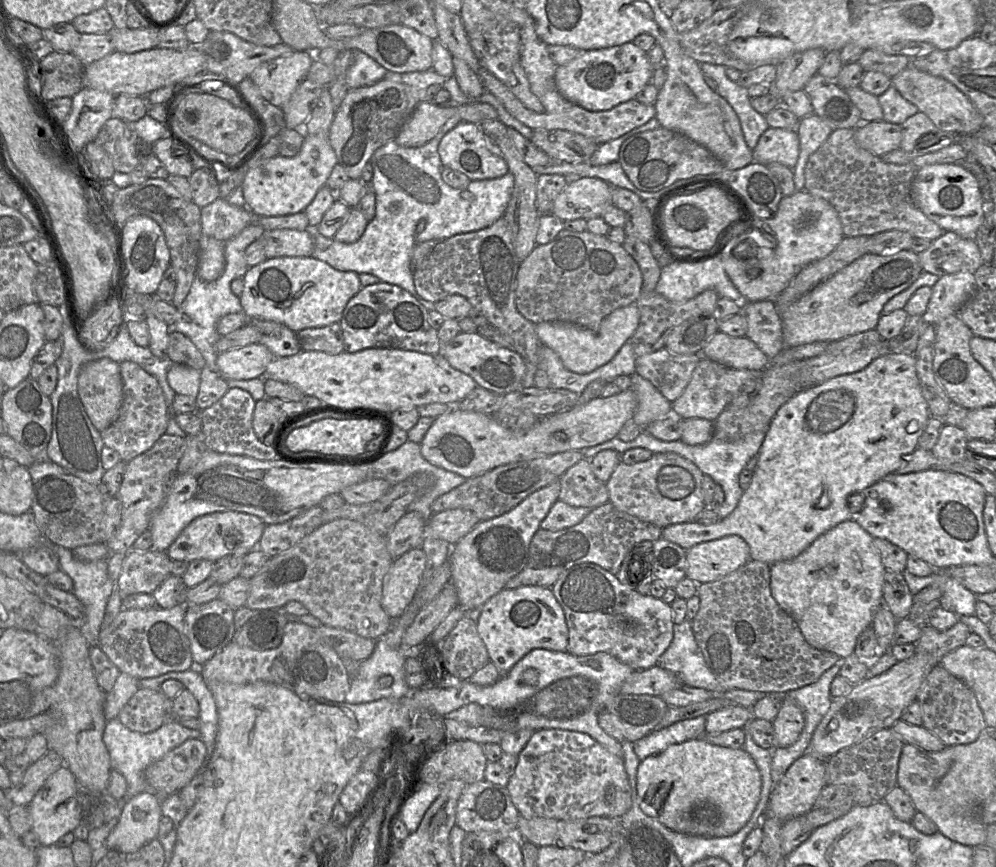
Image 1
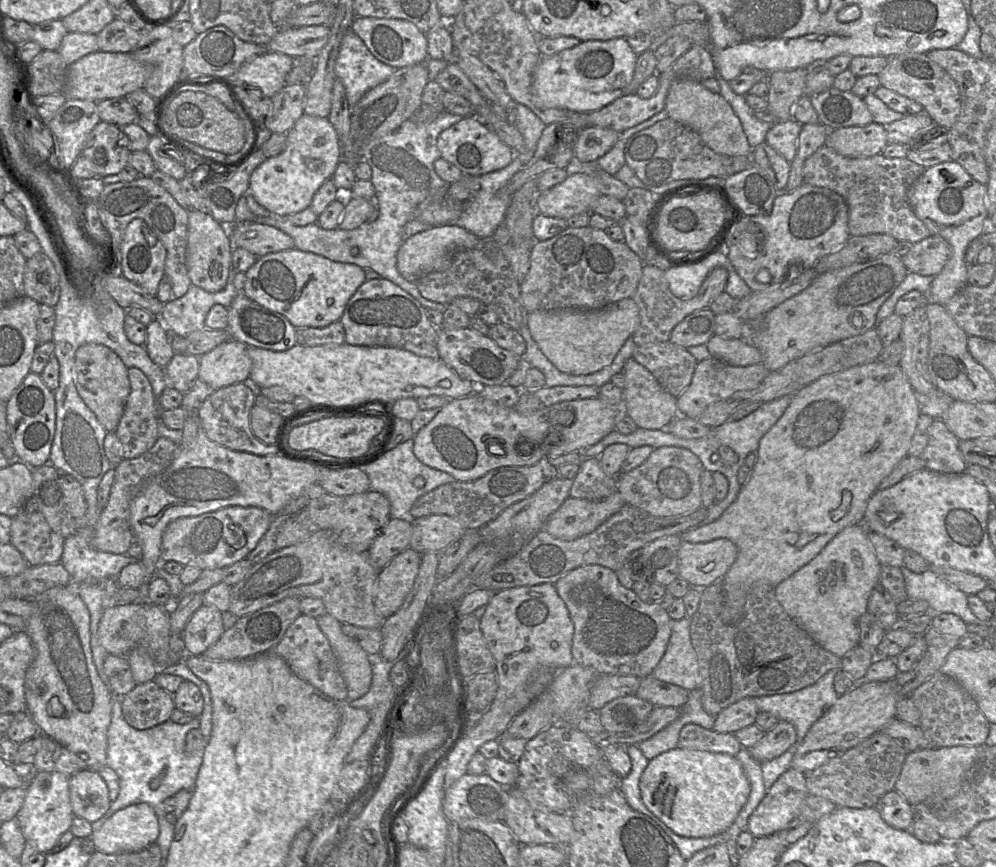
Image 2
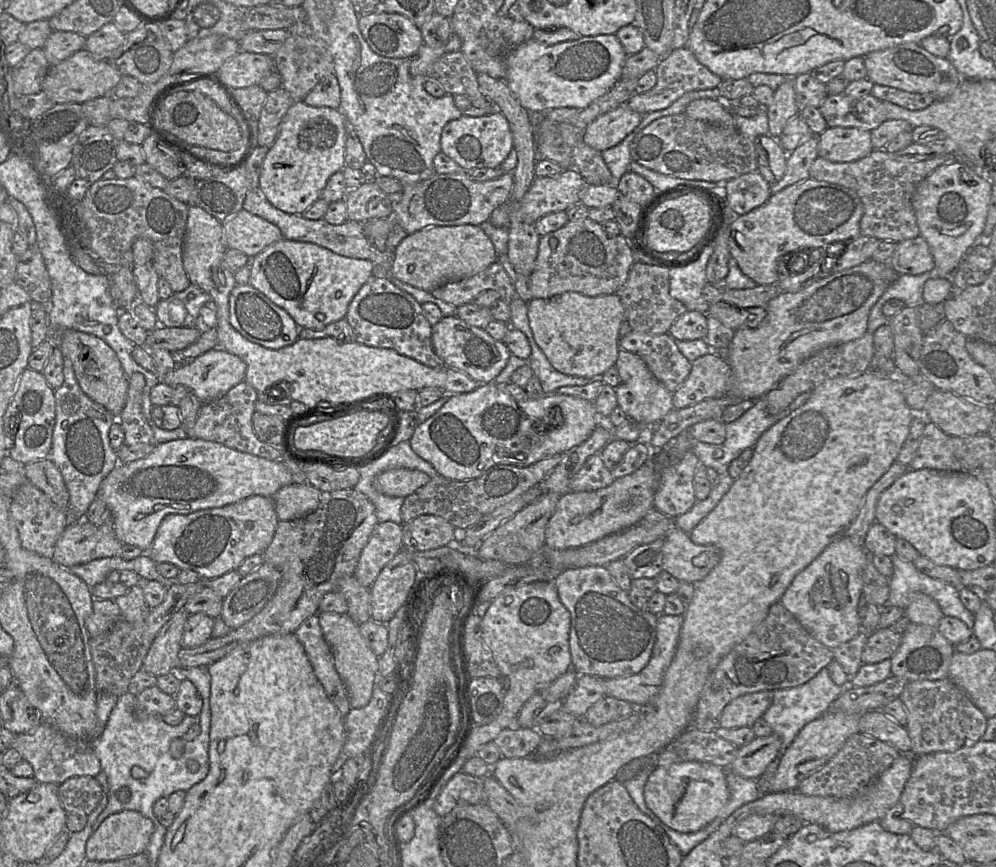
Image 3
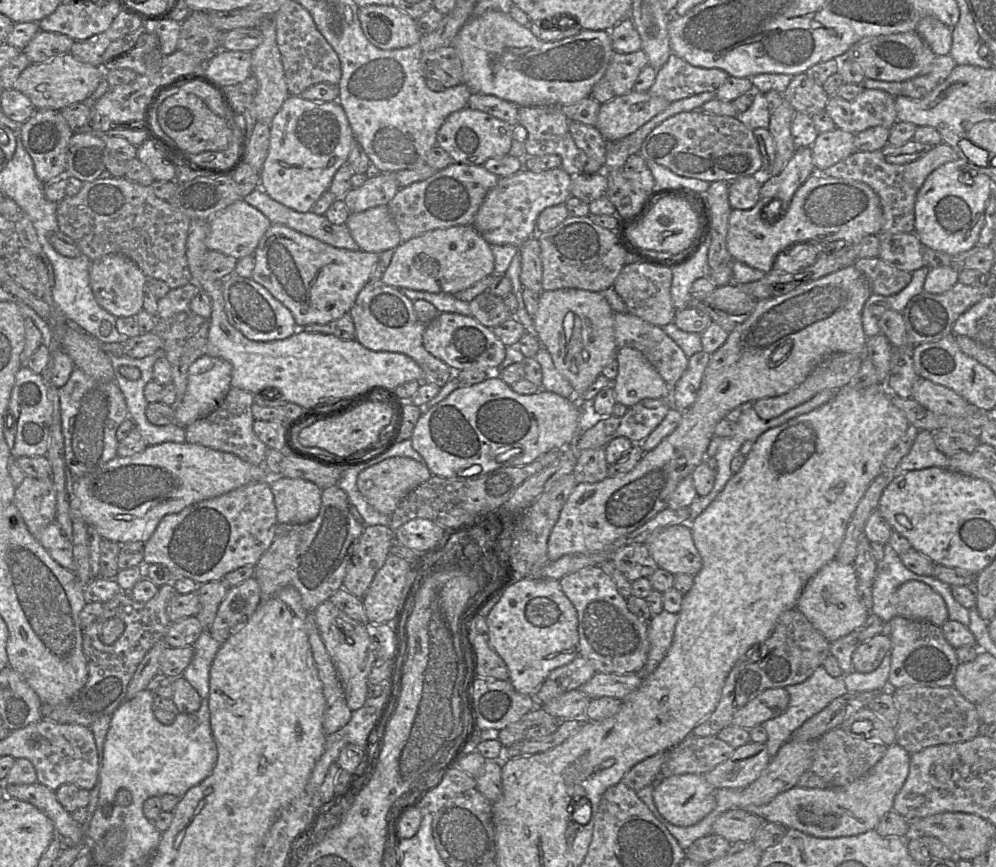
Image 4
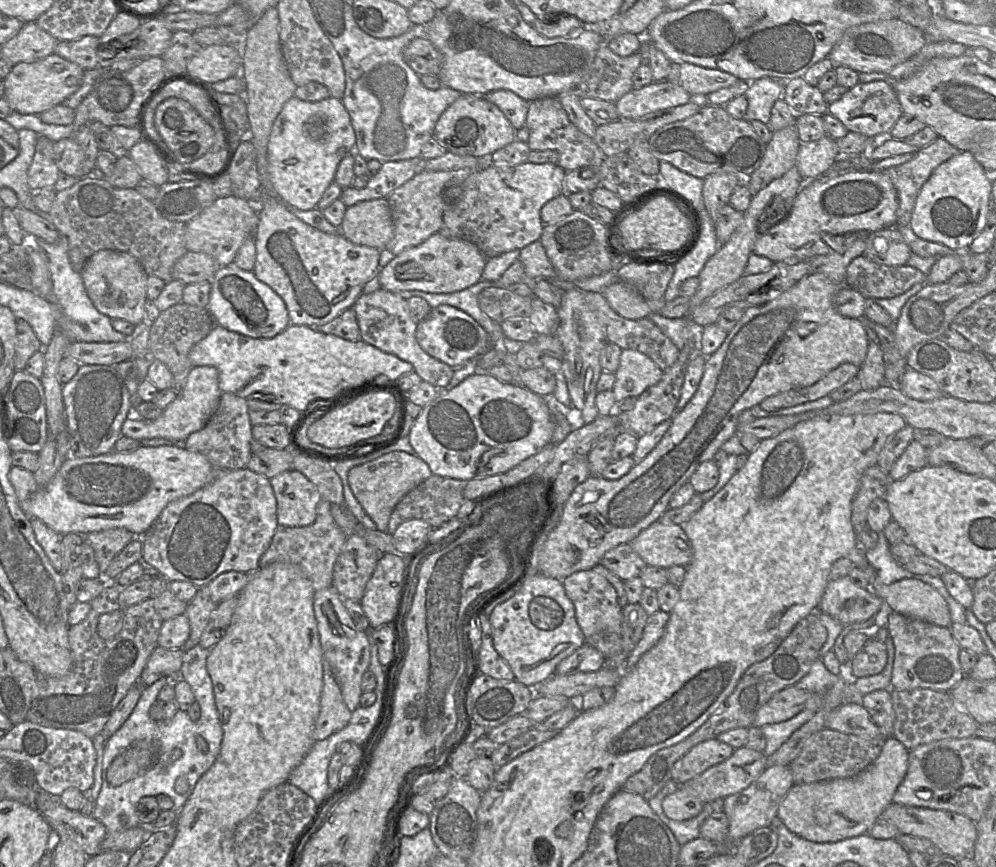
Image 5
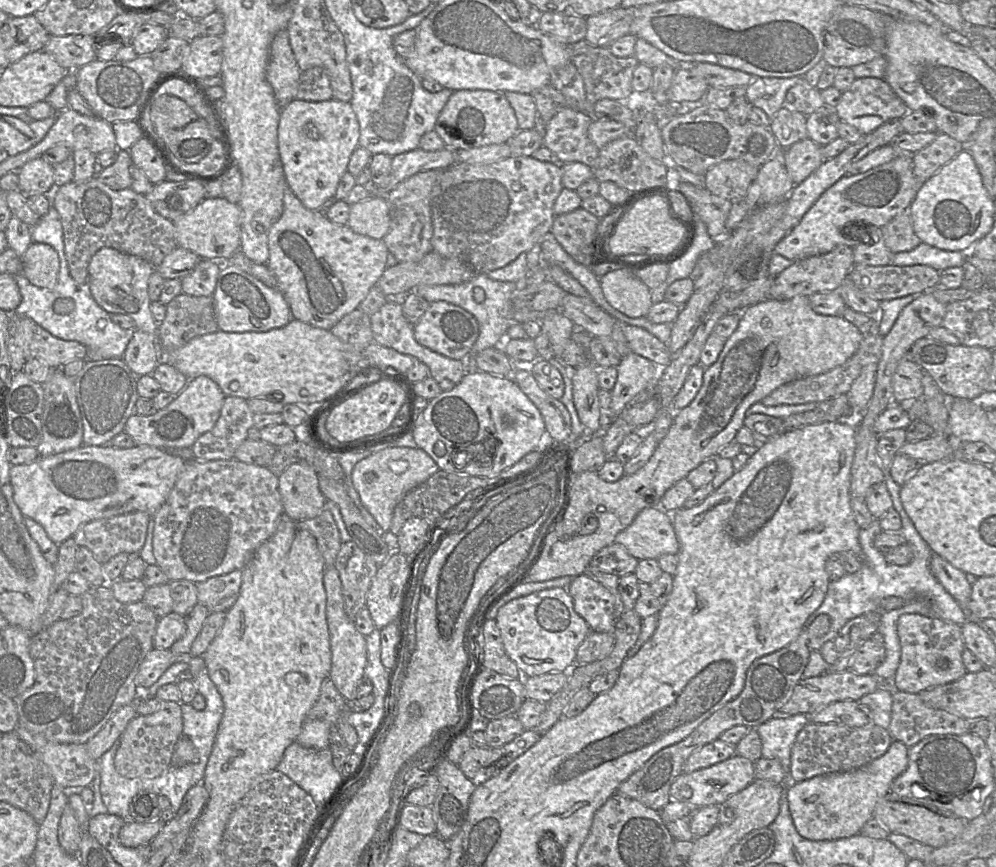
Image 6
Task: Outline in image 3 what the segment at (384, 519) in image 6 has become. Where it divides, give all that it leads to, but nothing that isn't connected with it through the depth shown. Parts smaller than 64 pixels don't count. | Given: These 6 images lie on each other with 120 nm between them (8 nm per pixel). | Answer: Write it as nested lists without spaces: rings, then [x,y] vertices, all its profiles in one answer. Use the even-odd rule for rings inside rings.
[[[395,468],[379,473],[373,487],[380,493],[405,498],[430,481],[430,477],[419,470]]]

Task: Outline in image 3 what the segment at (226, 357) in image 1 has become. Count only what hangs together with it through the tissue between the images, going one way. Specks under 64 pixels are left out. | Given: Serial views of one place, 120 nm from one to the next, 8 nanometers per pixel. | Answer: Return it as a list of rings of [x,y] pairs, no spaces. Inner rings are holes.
[[[135,346],[131,355],[138,365],[155,374],[160,383],[171,386],[184,385],[190,392],[193,392],[202,403],[211,402],[223,396],[232,387],[245,379],[247,371],[247,365],[240,357],[220,347],[211,349],[190,362],[183,362],[177,365],[174,370],[167,373],[159,372],[152,359],[151,353],[146,348]]]

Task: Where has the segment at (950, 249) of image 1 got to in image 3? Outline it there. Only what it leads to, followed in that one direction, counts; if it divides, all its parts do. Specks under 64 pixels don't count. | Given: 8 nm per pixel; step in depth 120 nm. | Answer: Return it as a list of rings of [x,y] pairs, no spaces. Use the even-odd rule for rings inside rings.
[[[918,236],[897,243],[889,265],[898,274],[920,275],[935,268],[926,240]]]

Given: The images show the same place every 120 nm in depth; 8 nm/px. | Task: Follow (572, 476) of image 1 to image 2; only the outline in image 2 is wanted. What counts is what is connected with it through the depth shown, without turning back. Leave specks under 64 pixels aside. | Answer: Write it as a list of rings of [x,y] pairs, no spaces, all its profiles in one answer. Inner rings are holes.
[[[586,458],[581,464],[570,489],[570,497],[599,501],[616,492],[616,477],[610,477],[603,471],[599,458]]]

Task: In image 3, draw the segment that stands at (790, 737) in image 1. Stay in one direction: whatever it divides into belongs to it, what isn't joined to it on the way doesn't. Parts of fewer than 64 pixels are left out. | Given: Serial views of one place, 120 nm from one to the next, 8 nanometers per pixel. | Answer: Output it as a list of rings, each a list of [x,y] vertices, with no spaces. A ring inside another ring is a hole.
[[[772,733],[766,737],[756,736],[749,744],[739,747],[736,758],[726,770],[758,780],[777,757],[780,748],[781,740],[776,734]]]

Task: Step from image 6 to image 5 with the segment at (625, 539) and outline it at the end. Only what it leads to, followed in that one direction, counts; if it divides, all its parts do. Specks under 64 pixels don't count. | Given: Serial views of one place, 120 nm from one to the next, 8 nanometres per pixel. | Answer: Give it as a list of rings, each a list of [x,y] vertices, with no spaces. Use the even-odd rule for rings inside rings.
[[[659,520],[629,544],[647,566],[664,569],[687,566],[693,558],[691,541],[682,526],[663,524]]]

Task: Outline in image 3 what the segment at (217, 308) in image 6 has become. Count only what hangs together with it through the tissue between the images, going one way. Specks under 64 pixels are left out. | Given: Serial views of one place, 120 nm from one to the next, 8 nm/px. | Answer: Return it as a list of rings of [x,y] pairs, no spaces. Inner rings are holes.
[[[249,283],[235,285],[229,296],[229,322],[247,340],[270,349],[280,349],[298,339],[299,327],[281,307]]]

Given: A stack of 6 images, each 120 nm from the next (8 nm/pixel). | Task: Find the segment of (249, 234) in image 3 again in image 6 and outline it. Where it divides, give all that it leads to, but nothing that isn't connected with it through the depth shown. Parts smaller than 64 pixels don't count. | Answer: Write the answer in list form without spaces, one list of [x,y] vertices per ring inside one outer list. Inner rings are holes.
[[[223,197],[205,198],[191,211],[172,222],[178,247],[190,250],[200,258],[227,262],[240,250],[242,211],[238,204]]]

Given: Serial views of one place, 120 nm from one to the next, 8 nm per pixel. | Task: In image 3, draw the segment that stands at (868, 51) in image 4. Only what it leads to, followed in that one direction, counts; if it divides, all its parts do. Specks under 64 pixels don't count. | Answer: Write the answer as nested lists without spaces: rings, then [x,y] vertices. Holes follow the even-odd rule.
[[[904,43],[873,51],[863,58],[867,78],[874,84],[890,86],[911,93],[929,94],[935,100],[951,95],[963,78],[947,58],[933,55],[920,43]]]

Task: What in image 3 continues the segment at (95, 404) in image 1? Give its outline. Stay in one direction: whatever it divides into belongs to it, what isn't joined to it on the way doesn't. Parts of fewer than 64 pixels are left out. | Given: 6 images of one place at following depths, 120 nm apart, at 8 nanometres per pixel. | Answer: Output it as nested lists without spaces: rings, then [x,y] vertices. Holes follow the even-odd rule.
[[[66,330],[59,348],[71,360],[83,392],[118,417],[126,402],[128,381],[116,353],[99,337],[77,330]]]

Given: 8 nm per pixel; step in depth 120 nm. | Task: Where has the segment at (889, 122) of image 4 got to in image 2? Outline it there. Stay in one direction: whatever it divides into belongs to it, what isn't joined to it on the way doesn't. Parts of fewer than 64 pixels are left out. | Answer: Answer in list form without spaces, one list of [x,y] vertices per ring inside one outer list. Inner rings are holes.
[[[834,86],[810,95],[819,122],[829,130],[850,126],[866,126],[873,117],[862,97]]]

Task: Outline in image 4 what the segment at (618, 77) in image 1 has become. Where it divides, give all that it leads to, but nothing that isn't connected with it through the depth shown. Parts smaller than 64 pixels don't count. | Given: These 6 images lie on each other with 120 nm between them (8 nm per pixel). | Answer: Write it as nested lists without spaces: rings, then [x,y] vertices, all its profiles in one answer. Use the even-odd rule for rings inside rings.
[[[489,10],[468,20],[455,37],[452,46],[462,61],[463,83],[472,93],[494,95],[520,107],[565,106],[591,97],[594,85],[605,74],[615,50],[610,31],[582,30],[575,36],[558,41],[537,38],[529,26],[520,25],[510,14]]]

